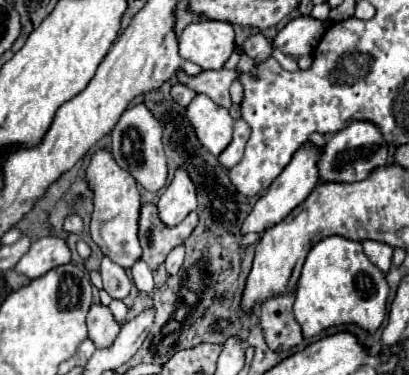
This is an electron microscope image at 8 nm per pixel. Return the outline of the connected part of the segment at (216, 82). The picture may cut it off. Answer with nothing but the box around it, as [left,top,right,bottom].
[178,69,240,109]

